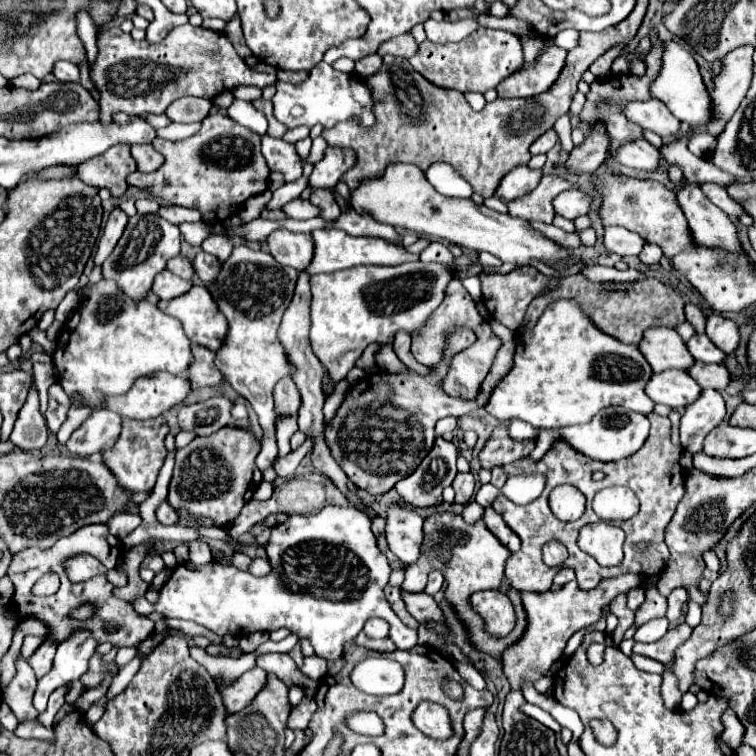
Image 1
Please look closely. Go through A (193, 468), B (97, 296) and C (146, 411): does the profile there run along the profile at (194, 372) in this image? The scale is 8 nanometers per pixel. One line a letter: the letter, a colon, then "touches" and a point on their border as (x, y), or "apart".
A: apart
B: touches (192, 359)
C: touches (189, 381)

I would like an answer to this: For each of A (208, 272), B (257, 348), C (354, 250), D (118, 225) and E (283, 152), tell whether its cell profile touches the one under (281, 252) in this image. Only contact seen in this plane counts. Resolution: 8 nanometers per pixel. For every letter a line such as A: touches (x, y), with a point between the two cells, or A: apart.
A: apart
B: touches (280, 263)
C: touches (313, 251)
D: apart
E: apart

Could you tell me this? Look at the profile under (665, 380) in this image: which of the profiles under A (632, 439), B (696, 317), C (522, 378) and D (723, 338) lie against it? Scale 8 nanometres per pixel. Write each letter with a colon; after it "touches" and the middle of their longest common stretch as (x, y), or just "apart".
A: apart
B: apart
C: touches (646, 392)
D: apart

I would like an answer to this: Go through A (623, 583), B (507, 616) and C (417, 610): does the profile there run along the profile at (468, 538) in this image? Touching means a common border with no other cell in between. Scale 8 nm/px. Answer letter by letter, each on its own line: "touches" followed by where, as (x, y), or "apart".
A: touches (524, 628)
B: touches (483, 618)
C: touches (413, 592)

